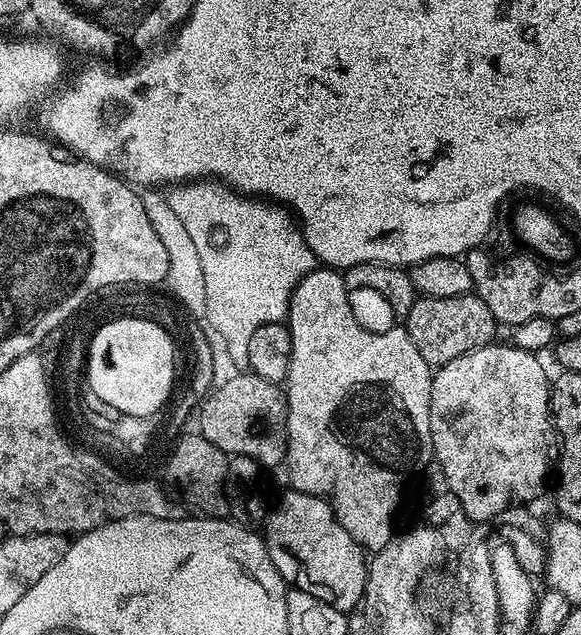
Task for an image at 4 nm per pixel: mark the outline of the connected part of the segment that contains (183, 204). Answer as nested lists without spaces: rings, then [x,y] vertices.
[[[198,179],[171,189],[174,190],[165,194],[166,202],[172,207],[172,211],[176,211],[180,223],[184,223],[188,236],[196,247],[196,255],[200,255],[200,271],[204,271],[206,292],[205,318],[221,332],[228,343],[229,354],[239,367],[246,367],[248,339],[252,339],[256,327],[287,320],[294,288],[316,268],[314,252],[310,250],[306,234],[296,224],[295,218],[285,208],[269,200],[243,195],[214,179]]]

